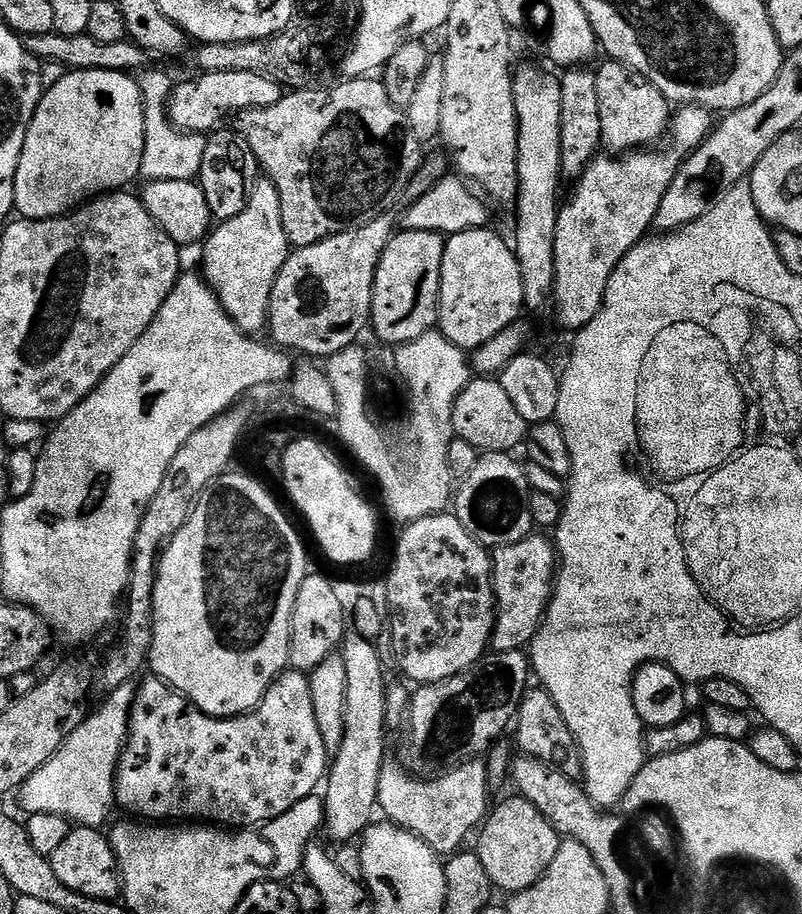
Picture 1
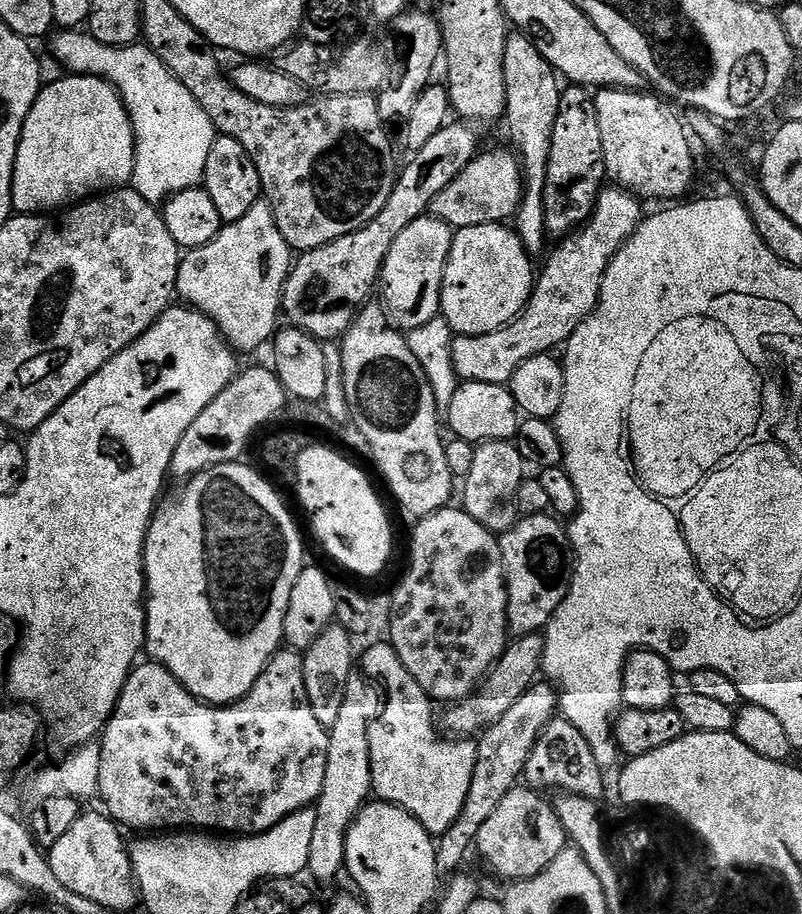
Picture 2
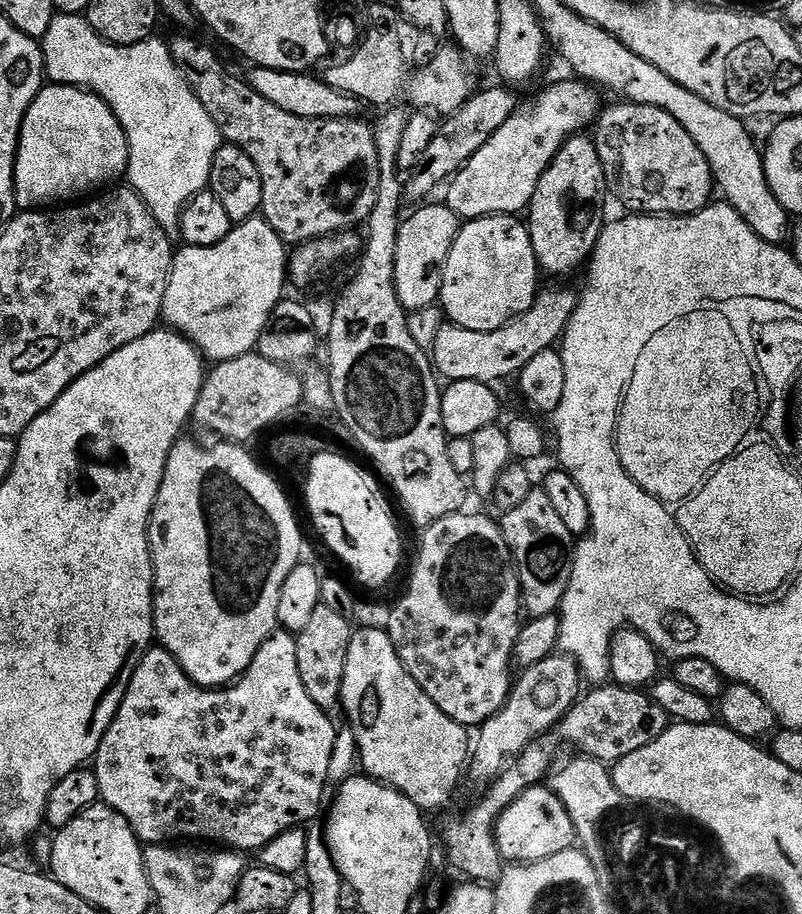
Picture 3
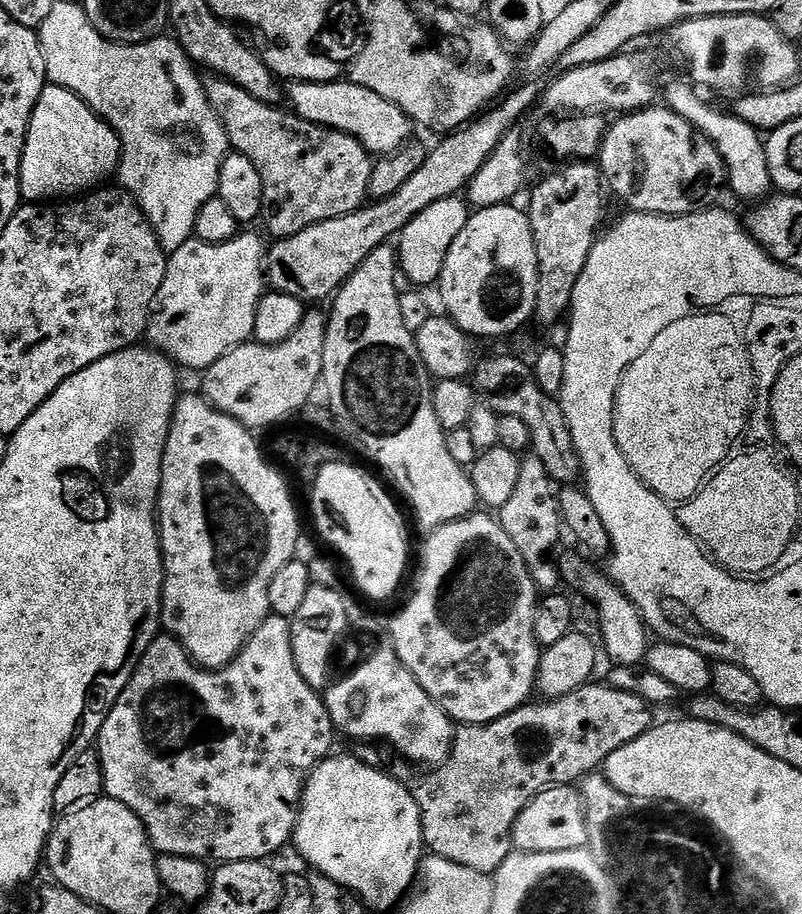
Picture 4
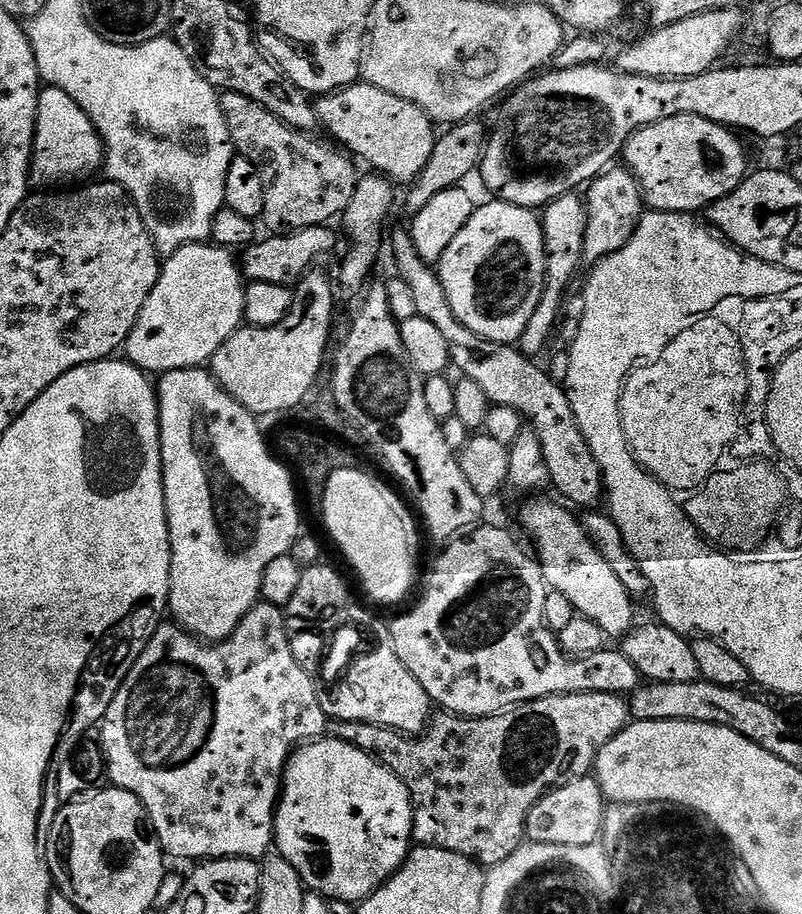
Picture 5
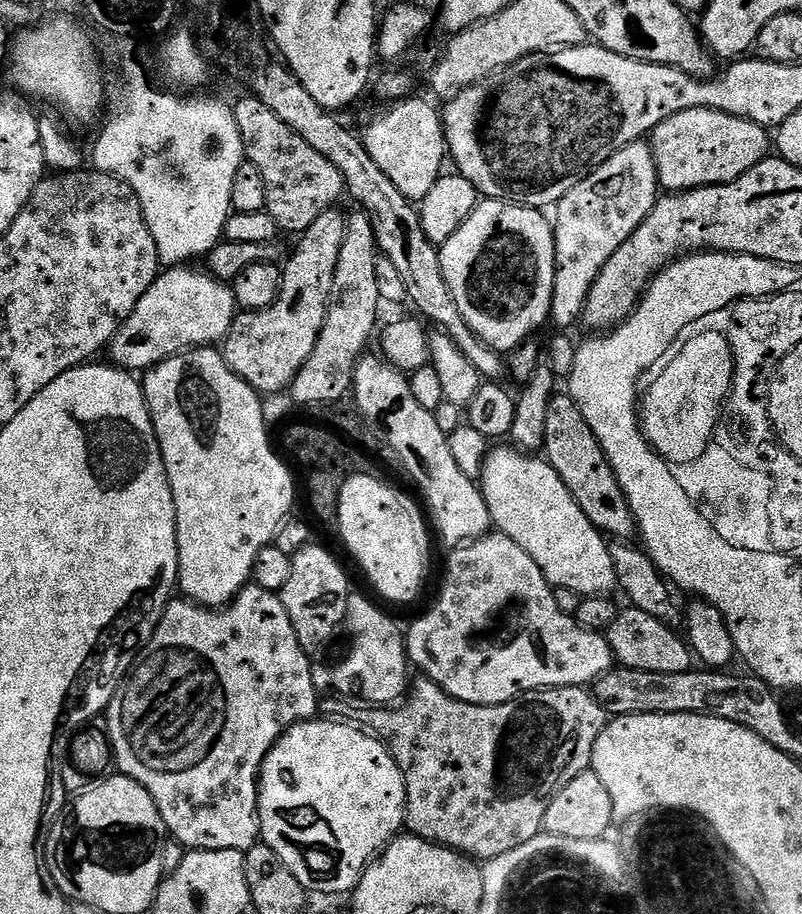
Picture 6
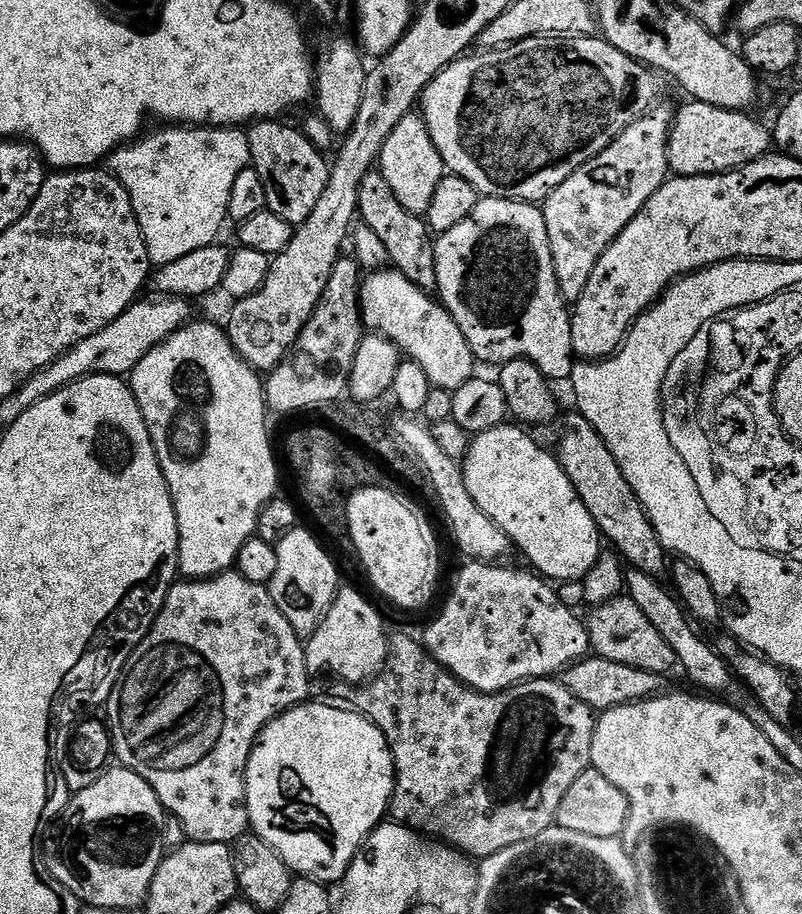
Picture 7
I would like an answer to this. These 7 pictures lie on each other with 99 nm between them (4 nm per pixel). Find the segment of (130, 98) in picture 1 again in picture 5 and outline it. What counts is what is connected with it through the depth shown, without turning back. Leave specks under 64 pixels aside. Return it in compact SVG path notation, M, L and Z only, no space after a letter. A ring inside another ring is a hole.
M45 87L40 94L38 102L38 114L36 115L36 137L32 143L32 170L30 180L33 185L37 184L37 189L44 190L49 186L76 186L81 182L88 182L93 179L92 176L97 171L101 171L104 163L104 143L100 140L100 132L90 122L90 118L66 94L57 88Z

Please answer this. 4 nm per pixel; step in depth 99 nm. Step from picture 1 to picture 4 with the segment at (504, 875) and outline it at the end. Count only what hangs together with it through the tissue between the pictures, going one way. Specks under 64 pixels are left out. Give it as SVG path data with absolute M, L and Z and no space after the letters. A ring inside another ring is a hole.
M572 786L547 788L544 792L537 794L528 803L526 810L522 810L522 814L518 814L518 818L512 827L512 846L518 852L550 854L558 850L578 850L585 847L587 842L588 827L586 826L586 818L584 817L584 804L580 801L579 791Z

